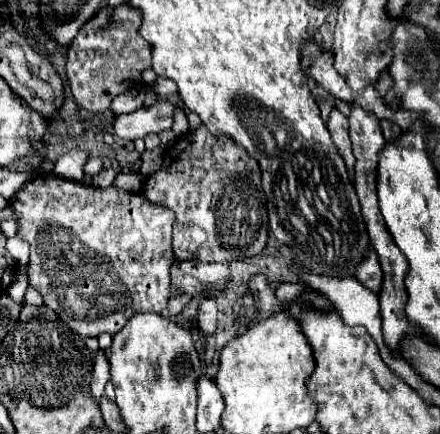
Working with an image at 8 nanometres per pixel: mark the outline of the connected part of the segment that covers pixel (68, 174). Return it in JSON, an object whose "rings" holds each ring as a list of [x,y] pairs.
{"rings":[[[78,148],[72,149],[60,156],[54,166],[53,173],[61,178],[69,178],[75,182],[83,180],[83,166],[89,159],[89,154]]]}

